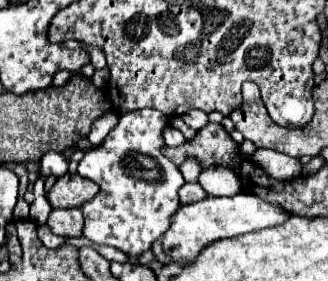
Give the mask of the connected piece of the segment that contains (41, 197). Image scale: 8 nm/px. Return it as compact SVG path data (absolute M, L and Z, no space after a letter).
M43 177L35 181L33 193L35 193L35 201L31 203L31 221L35 221L37 225L45 225L51 213L51 205L45 199L45 179Z

